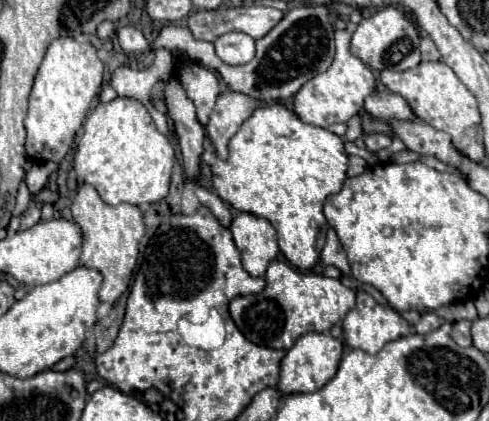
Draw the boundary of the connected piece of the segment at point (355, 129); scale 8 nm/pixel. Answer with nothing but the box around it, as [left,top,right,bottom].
[344,116,363,142]

